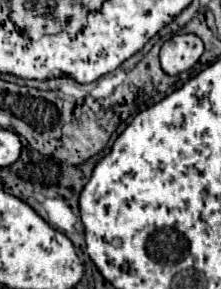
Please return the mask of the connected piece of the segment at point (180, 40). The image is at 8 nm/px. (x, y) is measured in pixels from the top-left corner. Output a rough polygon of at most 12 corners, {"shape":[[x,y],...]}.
{"shape":[[174,35],[162,45],[166,75],[188,71],[202,55],[196,35]]}

